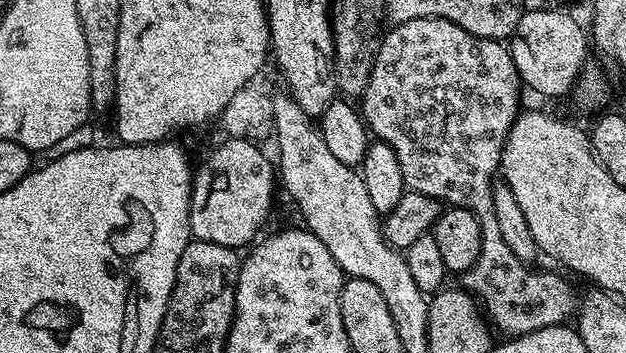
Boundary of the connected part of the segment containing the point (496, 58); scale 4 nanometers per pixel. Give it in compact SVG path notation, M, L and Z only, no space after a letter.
M431 16L430 18L414 18L410 22L402 22L395 26L389 27L389 32L383 33L382 39L379 41L372 70L370 72L370 82L366 84L366 90L362 99L359 101L358 108L364 117L365 124L368 125L371 135L376 140L386 142L394 154L398 154L398 166L402 166L402 178L404 179L405 189L413 192L421 192L439 200L441 202L451 202L455 207L465 208L474 213L480 223L482 230L482 250L478 254L478 262L474 262L471 270L463 273L462 287L465 292L471 292L477 301L482 305L482 311L490 321L491 327L497 333L505 332L505 337L525 336L534 330L542 330L549 328L555 324L567 325L568 320L577 315L578 312L578 292L572 289L572 284L568 280L563 280L556 272L543 272L540 268L532 268L529 261L518 258L518 254L514 254L514 250L510 250L509 243L506 238L502 238L500 227L498 227L498 218L494 215L494 198L492 197L492 186L494 177L500 168L500 155L504 149L506 138L512 129L512 123L522 111L520 105L520 92L522 93L522 85L520 83L520 75L514 66L514 58L512 57L512 49L503 40L491 40L490 38L480 38L474 34L470 34L466 30L462 30L462 26L458 26L454 22L446 18L438 18Z

